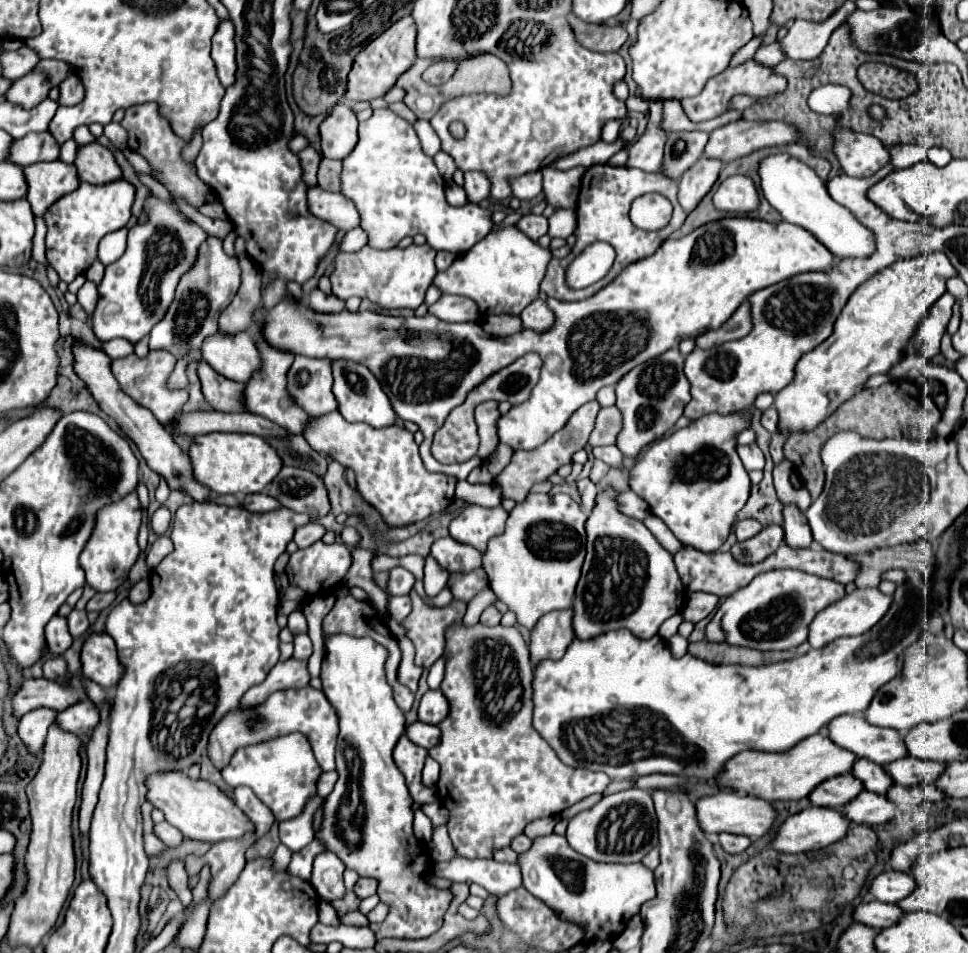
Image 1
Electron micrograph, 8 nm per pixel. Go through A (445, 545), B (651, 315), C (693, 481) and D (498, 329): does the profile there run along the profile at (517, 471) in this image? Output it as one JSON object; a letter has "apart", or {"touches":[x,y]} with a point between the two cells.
{"A":"apart","B":{"touches":[557,431]},"C":"apart","D":"apart"}

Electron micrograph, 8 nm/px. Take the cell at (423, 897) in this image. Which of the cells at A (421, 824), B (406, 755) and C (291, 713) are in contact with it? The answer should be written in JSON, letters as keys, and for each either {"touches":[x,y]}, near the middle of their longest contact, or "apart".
{"A":{"touches":[413,831]},"B":{"touches":[400,770]},"C":{"touches":[337,724]}}

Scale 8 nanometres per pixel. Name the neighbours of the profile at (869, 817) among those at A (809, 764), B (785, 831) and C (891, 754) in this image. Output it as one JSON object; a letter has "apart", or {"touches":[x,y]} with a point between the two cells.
{"A":"apart","B":{"touches":[847,817]},"C":"apart"}

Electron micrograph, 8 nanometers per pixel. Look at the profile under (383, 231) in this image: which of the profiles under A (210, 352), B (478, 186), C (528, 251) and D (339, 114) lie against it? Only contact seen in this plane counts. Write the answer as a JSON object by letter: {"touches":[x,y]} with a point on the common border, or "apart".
{"A":"apart","B":{"touches":[474,203]},"C":{"touches":[475,243]},"D":{"touches":[356,142]}}

